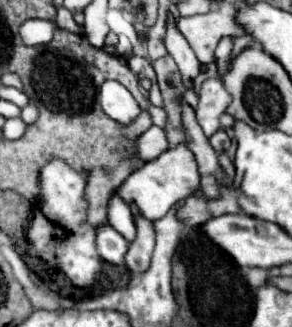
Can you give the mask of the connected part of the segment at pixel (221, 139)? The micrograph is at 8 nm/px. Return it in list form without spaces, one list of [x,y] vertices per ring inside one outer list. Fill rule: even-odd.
[[[220,129],[218,133],[214,133],[208,141],[210,141],[212,149],[214,149],[214,151],[218,151],[218,153],[220,153],[220,151],[226,151],[226,149],[230,147],[230,139],[228,139],[228,135],[226,135],[226,131],[224,131],[224,129]]]

